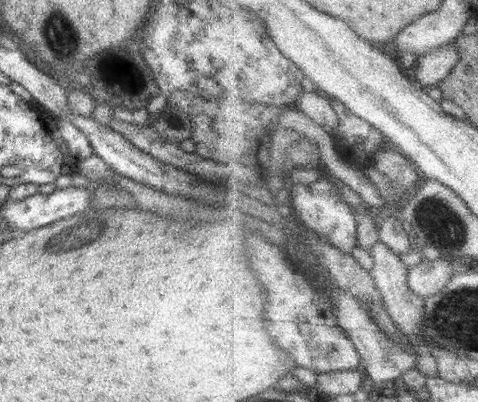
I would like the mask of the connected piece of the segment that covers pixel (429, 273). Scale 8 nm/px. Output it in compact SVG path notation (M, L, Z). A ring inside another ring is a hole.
M442 257L434 262L424 260L410 269L411 290L428 298L440 294L450 284L456 266L449 257Z

